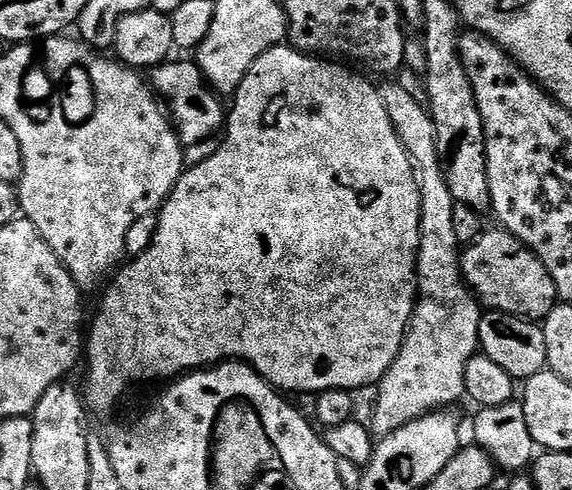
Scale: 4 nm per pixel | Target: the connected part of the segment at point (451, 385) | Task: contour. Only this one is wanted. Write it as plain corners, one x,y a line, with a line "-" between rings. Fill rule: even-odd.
397,82
383,85
383,101
387,114
402,138
420,181
422,218
420,245
416,255
416,308
398,358
380,379
376,405
372,408
370,428
377,437
389,436
394,430
425,416
427,412
456,406
465,399
466,362
477,355
480,346
482,305
472,294
460,273
462,245
454,235
456,199
446,186
444,167
438,154
437,131
427,107
414,99

